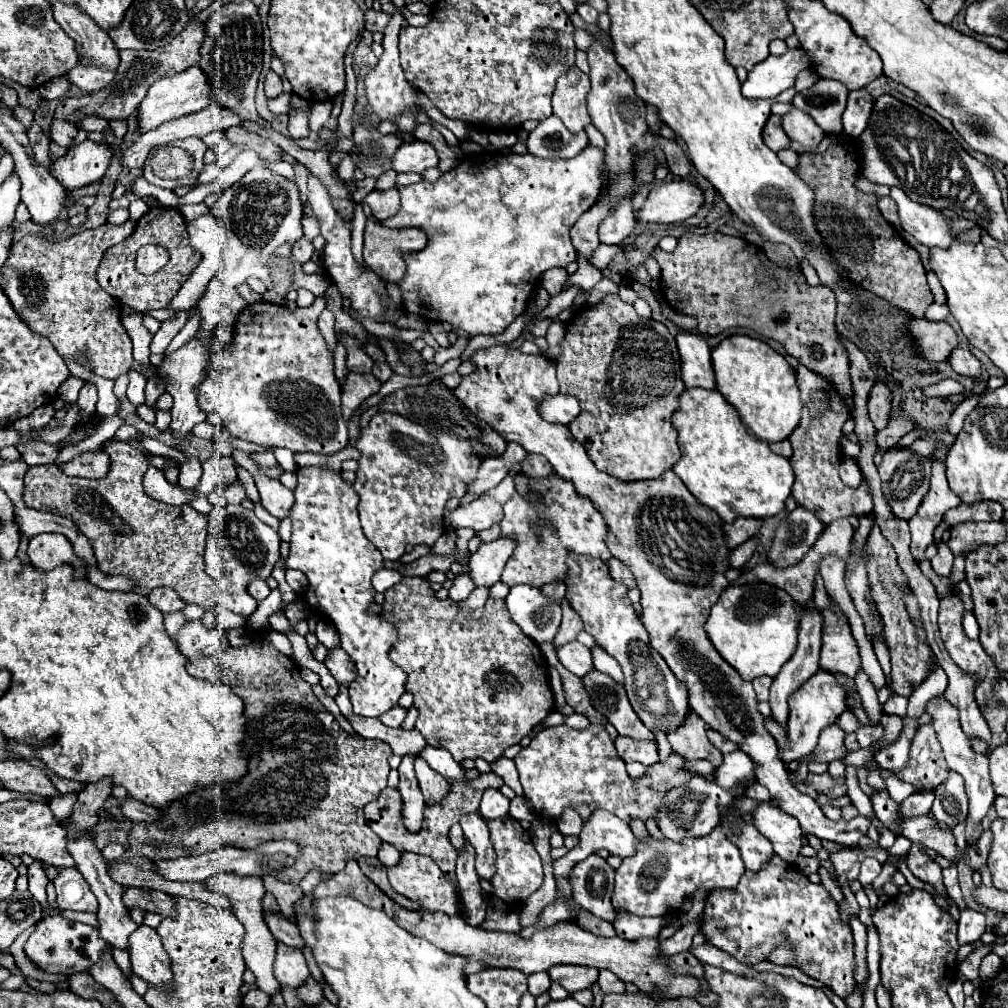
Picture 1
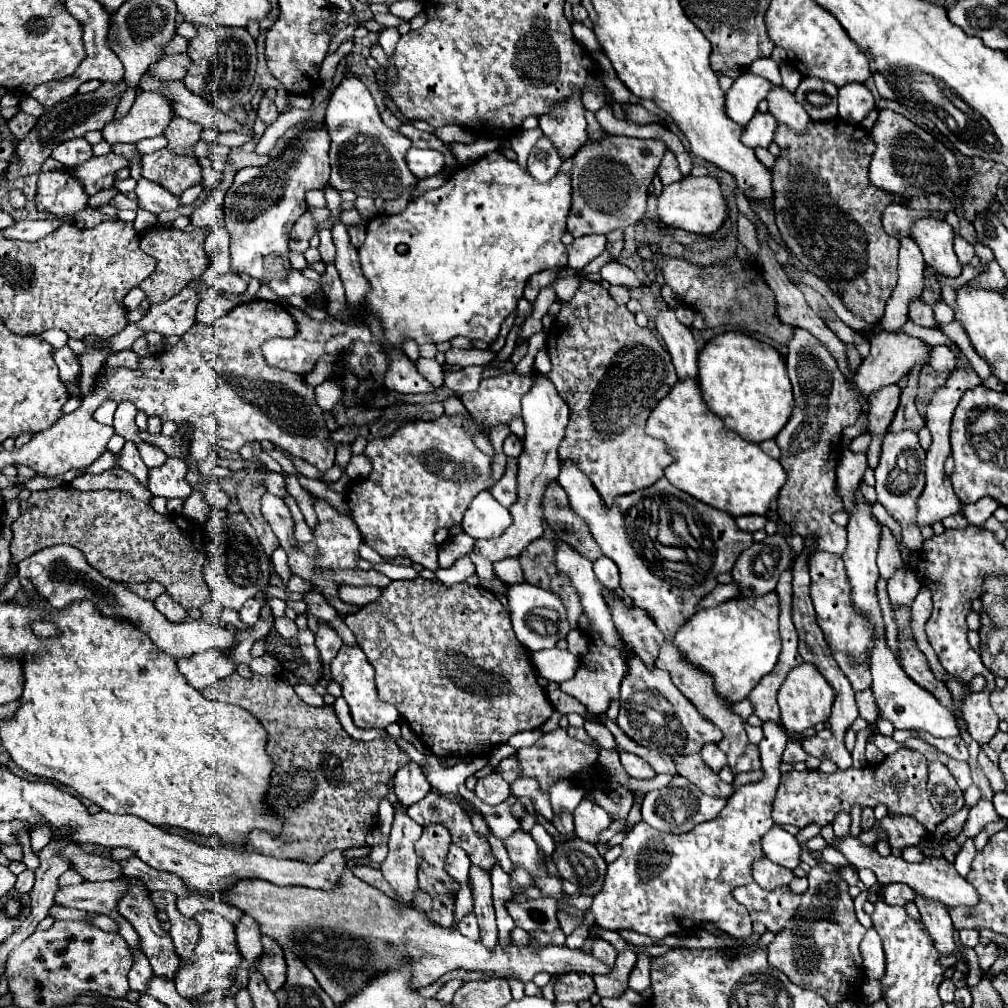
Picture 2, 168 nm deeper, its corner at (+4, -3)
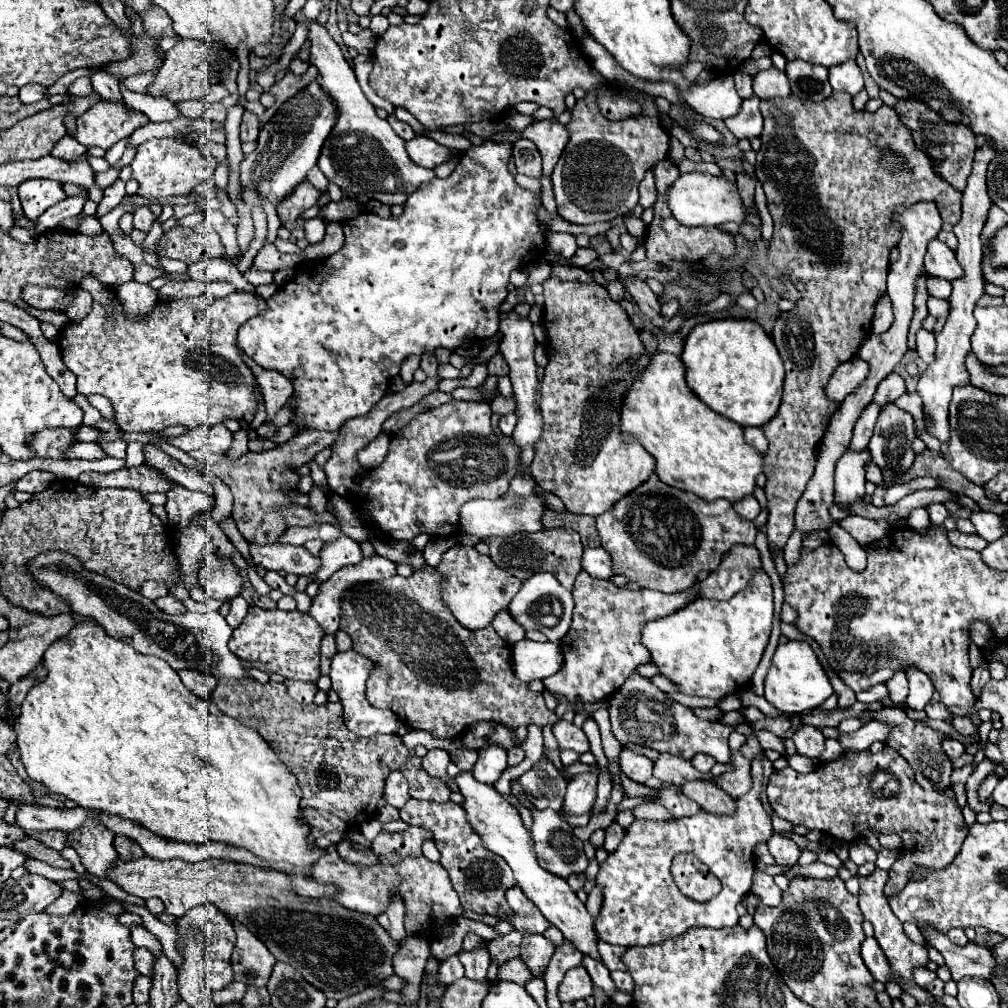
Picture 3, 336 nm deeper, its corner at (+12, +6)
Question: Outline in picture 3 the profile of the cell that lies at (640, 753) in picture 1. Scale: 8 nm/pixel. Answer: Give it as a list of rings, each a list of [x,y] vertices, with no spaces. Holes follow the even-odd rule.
[[[623,748],[623,752],[621,752],[621,770],[633,782],[645,784],[651,778],[653,762],[643,754],[637,754],[637,752],[631,752],[631,750]]]

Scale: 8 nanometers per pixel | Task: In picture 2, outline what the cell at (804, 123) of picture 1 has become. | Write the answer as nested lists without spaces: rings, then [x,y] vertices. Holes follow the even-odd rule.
[[[775,87],[769,93],[769,113],[795,133],[805,133],[807,125],[811,123],[811,117],[805,113],[805,109],[795,101],[793,95],[789,95],[783,87]]]

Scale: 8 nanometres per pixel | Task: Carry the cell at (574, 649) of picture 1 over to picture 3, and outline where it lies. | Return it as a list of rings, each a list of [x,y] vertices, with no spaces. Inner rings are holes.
[[[519,640],[511,646],[511,660],[513,672],[517,672],[519,680],[525,684],[533,680],[543,680],[553,676],[563,664],[563,656],[557,644],[553,642],[533,642],[533,640]]]

